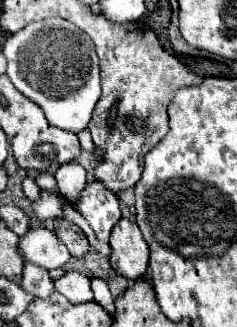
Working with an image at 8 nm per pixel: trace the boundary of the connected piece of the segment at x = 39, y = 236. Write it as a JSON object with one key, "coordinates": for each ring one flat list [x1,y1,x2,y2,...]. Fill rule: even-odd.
{"coordinates":[[45,226,29,230,27,236,19,240,19,252,23,254,25,262,43,266,47,270,61,268,71,260,71,252,59,238]]}

